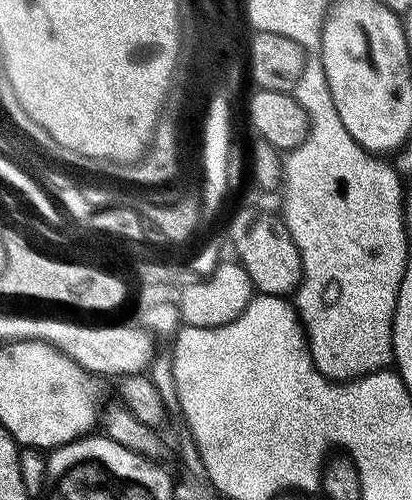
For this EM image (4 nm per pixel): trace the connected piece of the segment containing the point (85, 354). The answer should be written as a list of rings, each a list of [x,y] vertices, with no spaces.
[[[54,317],[43,332],[35,328],[35,340],[41,341],[43,336],[55,336],[55,340],[49,341],[49,345],[61,350],[67,357],[93,376],[105,375],[120,378],[127,375],[142,374],[147,370],[155,354],[155,342],[151,332],[142,326],[83,326],[73,324]]]

